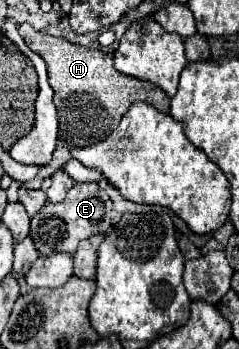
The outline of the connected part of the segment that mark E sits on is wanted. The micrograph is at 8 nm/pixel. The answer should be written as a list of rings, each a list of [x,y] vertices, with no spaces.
[[[75,183],[65,201],[51,203],[31,217],[31,239],[41,255],[49,255],[51,251],[61,251],[73,255],[77,251],[79,241],[87,239],[93,233],[107,233],[111,229],[113,207],[107,193],[99,187],[99,183]]]

